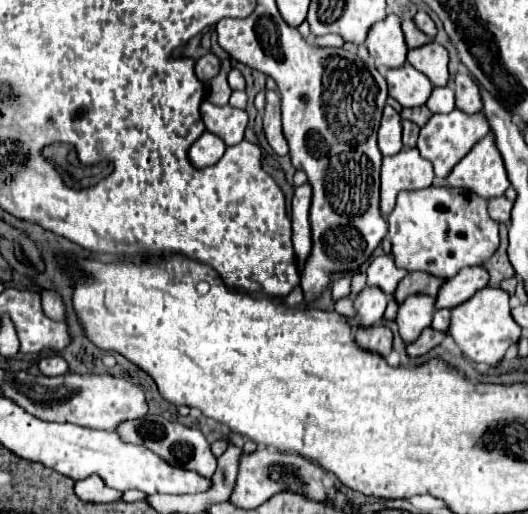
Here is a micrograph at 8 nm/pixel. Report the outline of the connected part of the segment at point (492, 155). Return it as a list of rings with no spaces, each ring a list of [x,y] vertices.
[[[489,133],[439,185],[443,187],[465,187],[483,199],[501,197],[511,185],[501,163],[501,153],[495,147],[493,135]]]

